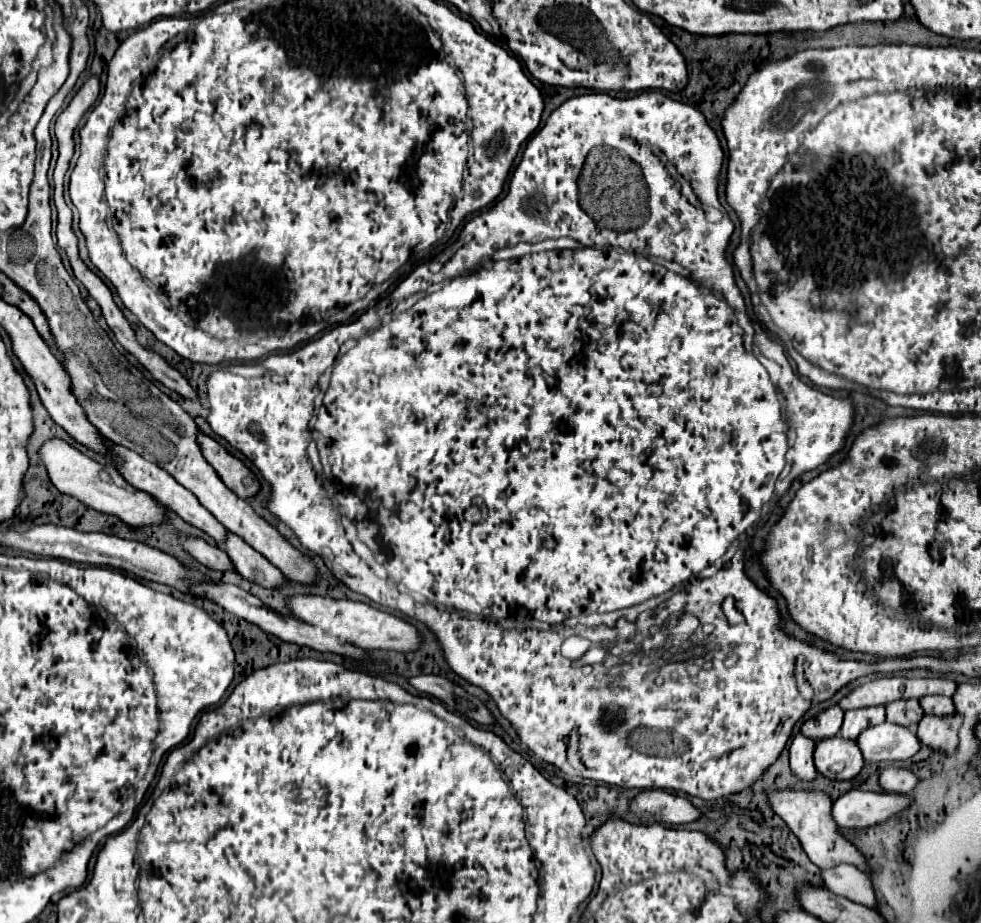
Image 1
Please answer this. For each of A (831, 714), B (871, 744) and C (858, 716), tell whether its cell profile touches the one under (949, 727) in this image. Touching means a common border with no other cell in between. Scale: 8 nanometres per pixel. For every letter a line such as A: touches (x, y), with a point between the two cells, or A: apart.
A: apart
B: touches (917, 736)
C: apart

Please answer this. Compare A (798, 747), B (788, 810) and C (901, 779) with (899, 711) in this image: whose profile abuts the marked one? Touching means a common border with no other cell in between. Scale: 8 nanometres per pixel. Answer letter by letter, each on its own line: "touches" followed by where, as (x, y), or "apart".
A: apart
B: apart
C: apart

